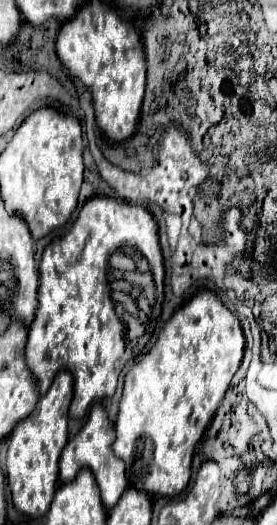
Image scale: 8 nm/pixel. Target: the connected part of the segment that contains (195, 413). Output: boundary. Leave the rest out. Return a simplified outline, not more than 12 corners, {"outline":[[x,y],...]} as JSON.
{"outline":[[204,289],[124,377],[114,453],[178,495],[242,355]]}

